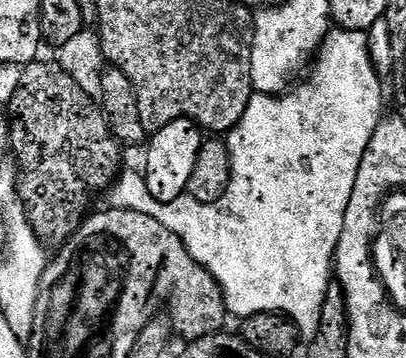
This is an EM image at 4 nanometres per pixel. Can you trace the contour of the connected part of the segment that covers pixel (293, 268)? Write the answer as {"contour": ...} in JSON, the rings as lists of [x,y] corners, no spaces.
{"contour":[[[333,27],[318,49],[318,55],[307,73],[309,76],[305,84],[297,83],[291,90],[279,96],[254,94],[250,98],[250,102],[246,106],[246,114],[242,114],[239,124],[233,126],[231,132],[226,136],[232,173],[230,174],[230,186],[226,186],[226,194],[222,194],[222,198],[218,198],[218,202],[200,204],[187,194],[179,196],[174,202],[158,202],[158,198],[154,198],[150,194],[143,175],[127,170],[119,173],[118,179],[106,192],[107,203],[111,207],[134,210],[138,214],[150,214],[150,218],[158,218],[158,222],[162,222],[162,226],[166,226],[166,230],[174,230],[174,234],[178,234],[178,238],[182,238],[186,250],[190,250],[194,262],[201,264],[218,282],[224,295],[224,307],[231,315],[233,312],[237,318],[243,318],[263,312],[281,312],[296,325],[296,329],[305,341],[312,340],[318,334],[318,322],[322,322],[322,302],[326,298],[328,285],[334,280],[336,247],[342,238],[346,206],[350,206],[350,194],[354,194],[354,178],[358,178],[358,166],[362,166],[362,154],[366,154],[366,146],[386,112],[384,109],[384,88],[380,85],[380,76],[376,73],[375,66],[372,65],[372,52],[368,49],[368,38],[363,32]]]}

